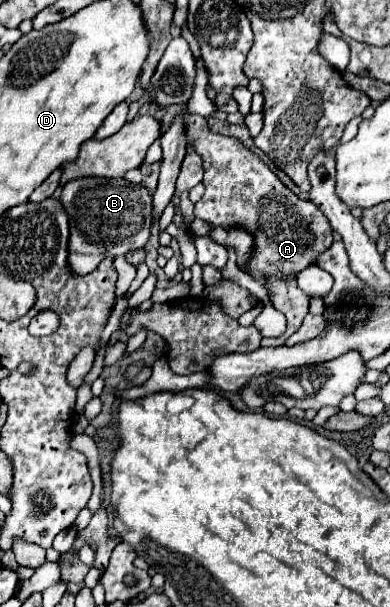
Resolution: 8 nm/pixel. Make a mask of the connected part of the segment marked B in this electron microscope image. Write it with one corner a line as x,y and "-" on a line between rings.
82,177
64,185
60,201
70,217
68,267
74,273
90,273
106,255
124,255
132,249
144,247
150,239
152,197
148,189
142,185
134,185
126,179

